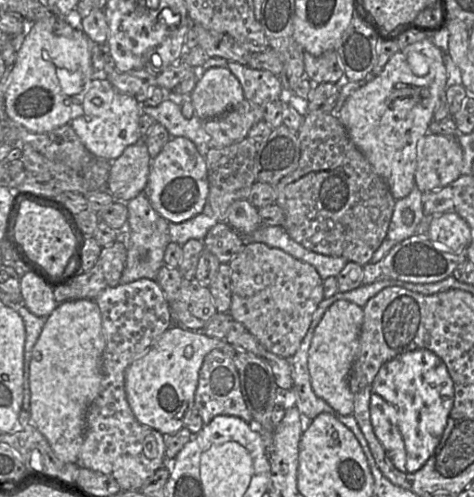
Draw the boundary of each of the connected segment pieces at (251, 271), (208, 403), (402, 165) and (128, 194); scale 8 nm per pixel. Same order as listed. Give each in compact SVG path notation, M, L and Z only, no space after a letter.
M261 242L246 243L229 265L231 318L244 325L265 350L290 360L305 337L319 303L324 299L323 280L318 272L312 265Z
M212 350L204 358L199 372L194 407L202 417L204 425L209 424L218 415L236 416L253 424L252 415L242 395L237 368L233 360L220 350Z
M428 36L399 49L378 76L346 99L338 113L350 140L387 184L395 200L407 197L415 186L418 143L429 133L447 80L445 53Z
M141 138L111 162L107 190L115 200L127 203L145 190L151 160L144 138Z

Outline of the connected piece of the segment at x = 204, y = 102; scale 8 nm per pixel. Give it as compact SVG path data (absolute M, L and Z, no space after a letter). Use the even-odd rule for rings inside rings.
M212 67L197 81L190 98L195 115L210 120L237 106L245 97L239 80L228 67Z

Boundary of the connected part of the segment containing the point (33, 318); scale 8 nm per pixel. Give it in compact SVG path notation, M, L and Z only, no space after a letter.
M24 304L18 309L19 315L22 317L25 330L26 340L24 346L24 397L22 408L29 411L30 409L30 386L29 384L29 372L30 372L30 361L32 357L32 350L37 342L42 329L45 325L47 317L40 317L33 314Z

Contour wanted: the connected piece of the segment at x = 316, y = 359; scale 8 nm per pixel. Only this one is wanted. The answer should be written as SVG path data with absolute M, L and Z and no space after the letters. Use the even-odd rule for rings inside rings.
M334 302L315 328L308 352L308 369L314 393L343 416L353 414L354 403L349 388L349 375L359 352L363 316L363 308L352 302Z

